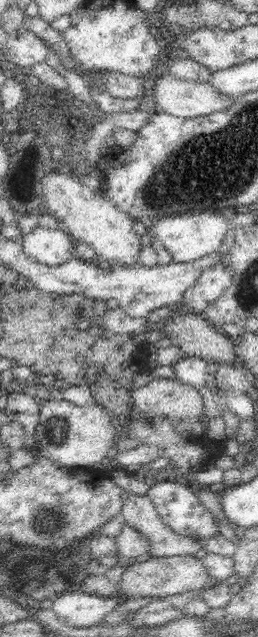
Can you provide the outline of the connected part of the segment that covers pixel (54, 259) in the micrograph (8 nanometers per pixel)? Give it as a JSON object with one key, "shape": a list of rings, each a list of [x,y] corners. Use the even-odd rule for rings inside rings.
{"shape":[[[39,226],[23,234],[22,250],[34,264],[57,267],[76,257],[76,242],[62,227]]]}

